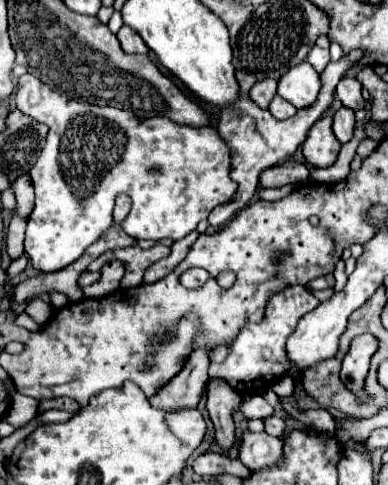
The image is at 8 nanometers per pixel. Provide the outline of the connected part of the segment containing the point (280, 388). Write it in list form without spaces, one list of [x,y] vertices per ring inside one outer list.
[[[282,375],[282,377],[278,377],[278,379],[272,383],[272,389],[274,389],[274,393],[276,393],[278,397],[288,397],[288,395],[292,395],[292,391],[294,391],[294,381],[292,381],[292,377]]]

